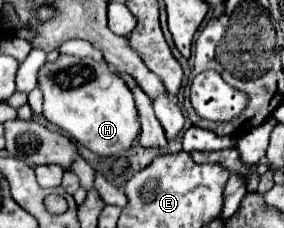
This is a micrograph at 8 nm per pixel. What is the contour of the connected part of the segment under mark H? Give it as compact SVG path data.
M60 55L56 61L48 61L38 71L38 87L44 95L44 111L42 115L46 121L58 129L62 129L70 139L88 147L90 151L102 157L118 157L130 149L140 133L138 113L134 105L134 95L128 85L122 81L118 73L112 73L108 63L98 63L92 57L74 57L74 55Z

